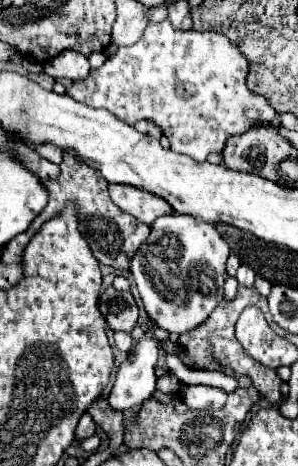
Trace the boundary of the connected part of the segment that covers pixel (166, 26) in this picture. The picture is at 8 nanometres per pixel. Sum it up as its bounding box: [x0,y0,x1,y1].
[67,19,277,159]

